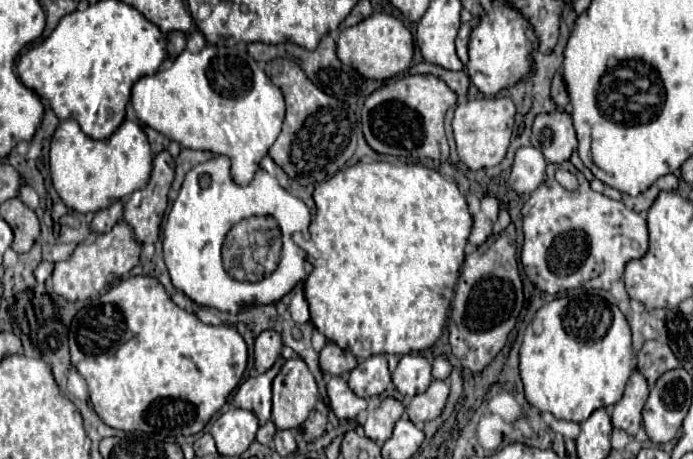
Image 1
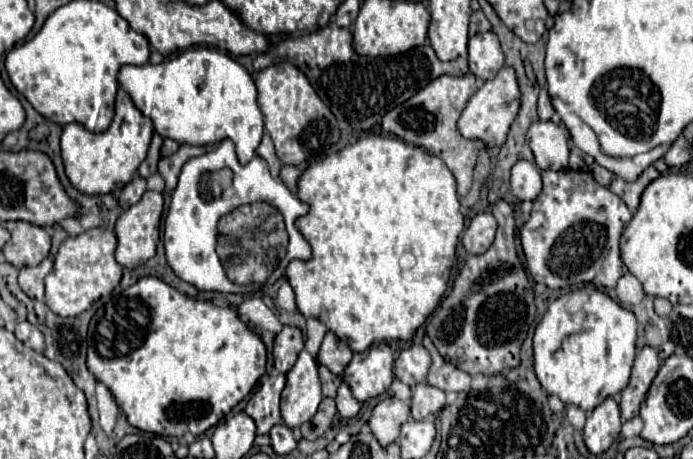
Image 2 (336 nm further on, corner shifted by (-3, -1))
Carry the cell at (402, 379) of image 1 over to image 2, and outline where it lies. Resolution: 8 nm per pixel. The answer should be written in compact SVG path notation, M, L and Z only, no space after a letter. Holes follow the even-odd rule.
M410 345L406 347L396 363L394 363L394 377L398 377L408 387L416 387L418 383L426 381L430 369L430 353L424 345Z

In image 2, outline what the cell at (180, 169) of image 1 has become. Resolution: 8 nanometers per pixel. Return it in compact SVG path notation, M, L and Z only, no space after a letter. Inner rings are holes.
M180 145L180 149L170 155L170 157L164 157L160 159L160 165L158 165L158 171L160 175L164 177L166 181L166 189L172 191L176 187L176 181L178 181L178 173L182 169L182 165L190 159L190 157L196 157L196 155L204 155L204 153L210 153L216 145L202 145L202 147L192 147L192 145Z

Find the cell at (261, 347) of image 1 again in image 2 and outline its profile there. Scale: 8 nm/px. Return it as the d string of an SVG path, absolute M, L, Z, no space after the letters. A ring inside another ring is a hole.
M284 327L274 339L274 367L286 373L294 363L298 353L304 349L304 335L296 327Z

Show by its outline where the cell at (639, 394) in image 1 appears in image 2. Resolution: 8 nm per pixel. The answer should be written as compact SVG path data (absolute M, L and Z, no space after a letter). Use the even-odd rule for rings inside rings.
M646 345L636 355L636 361L634 361L634 367L632 367L632 375L630 375L630 383L622 391L622 401L620 401L622 419L632 419L632 417L638 415L640 403L642 403L652 379L656 377L658 369L660 369L658 349Z

